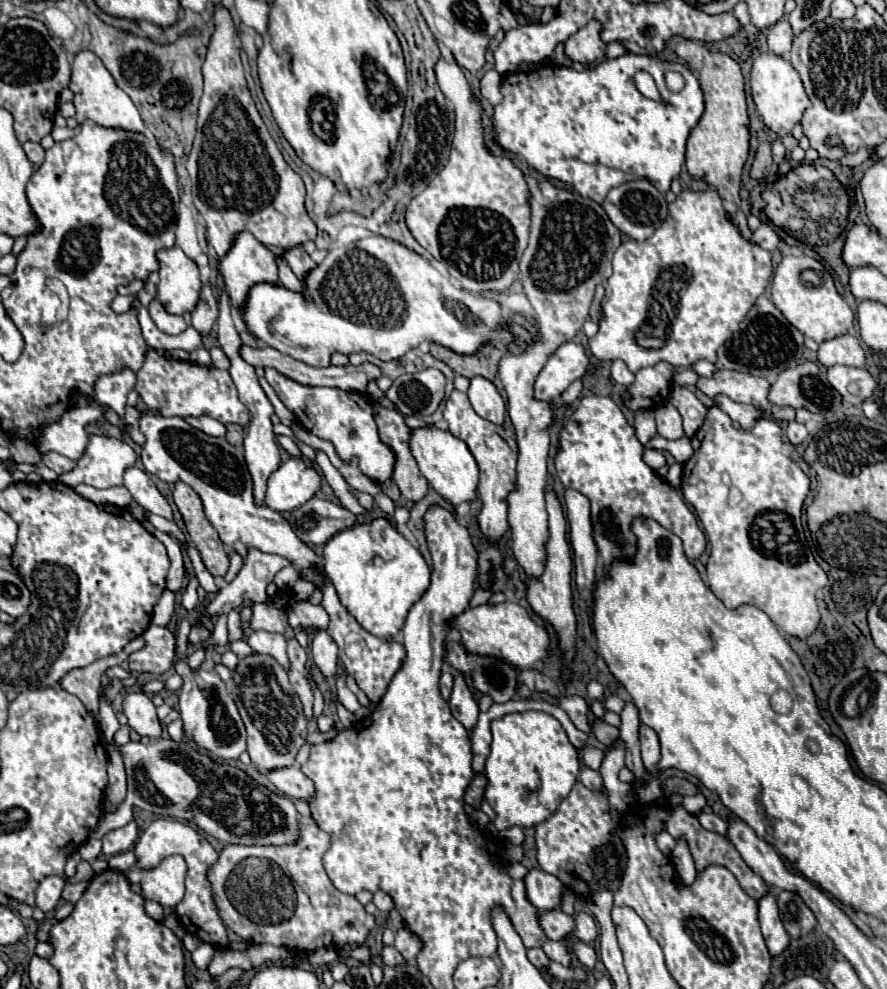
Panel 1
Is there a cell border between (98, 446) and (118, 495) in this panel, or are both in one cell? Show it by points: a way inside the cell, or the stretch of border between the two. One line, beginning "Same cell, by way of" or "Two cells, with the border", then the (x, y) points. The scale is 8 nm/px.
Two cells, with the border (75, 489), (75, 486), (79, 484), (88, 484), (98, 489), (124, 485)

